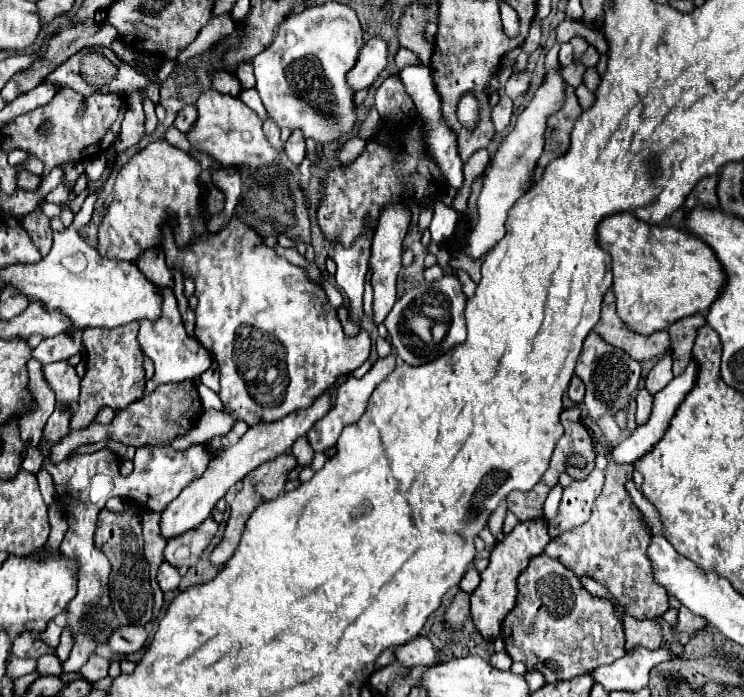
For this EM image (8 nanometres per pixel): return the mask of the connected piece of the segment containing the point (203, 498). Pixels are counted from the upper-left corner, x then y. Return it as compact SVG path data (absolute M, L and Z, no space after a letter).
M334 384L332 388L328 388L328 392L324 392L324 396L320 396L310 408L306 410L296 410L292 414L288 414L286 418L278 420L278 422L270 422L270 424L256 424L256 426L250 426L248 432L232 446L228 446L224 452L220 452L220 456L216 456L206 472L194 480L188 488L182 490L182 494L162 512L162 518L160 518L160 534L164 540L172 540L196 526L200 526L212 512L212 508L216 506L216 502L220 498L226 496L226 492L238 482L242 480L244 476L248 476L248 472L256 470L256 466L260 464L266 464L270 460L274 460L276 456L280 454L286 454L290 452L292 444L304 436L320 418L324 418L328 414L328 410L332 408L332 394L338 390L338 384Z

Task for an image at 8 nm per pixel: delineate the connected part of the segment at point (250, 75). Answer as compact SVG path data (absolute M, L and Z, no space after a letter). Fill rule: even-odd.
M250 62L240 64L236 76L238 76L242 88L254 88L254 72L252 72L252 64Z

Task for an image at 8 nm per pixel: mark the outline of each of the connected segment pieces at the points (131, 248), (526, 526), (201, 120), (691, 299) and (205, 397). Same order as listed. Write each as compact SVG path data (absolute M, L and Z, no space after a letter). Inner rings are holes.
M165 139L152 142L138 150L116 176L114 202L102 218L98 230L98 250L110 260L136 260L144 250L160 244L160 226L168 216L176 216L176 244L184 246L194 232L204 232L206 218L198 204L200 162Z
M536 518L536 520L528 520L528 522L520 522L510 534L506 534L494 548L492 556L490 556L490 564L488 568L480 574L482 582L480 586L474 590L474 594L470 596L470 604L472 604L472 620L474 626L478 628L478 632L486 638L486 640L496 640L500 636L500 624L504 620L504 616L514 608L516 602L516 594L518 594L518 576L522 574L522 570L528 566L528 562L534 556L540 556L544 552L544 548L548 546L552 538L548 536L548 524L544 518Z
M210 88L196 100L196 110L198 110L198 120L186 132L186 138L192 150L208 154L218 166L226 168L236 164L248 164L252 168L258 168L282 160L282 152L276 152L276 148L268 144L258 114L254 112L254 120L252 120L252 110L246 104L242 104L240 98Z
M628 212L612 214L598 224L598 244L612 256L618 316L638 334L666 330L684 316L708 310L724 284L724 272L712 248L682 228L662 230Z
M200 384L200 386L197 387L199 397L202 403L202 406L204 409L216 409L223 412L226 412L224 410L223 404L218 397L218 395L210 390L208 387L204 386L204 384Z

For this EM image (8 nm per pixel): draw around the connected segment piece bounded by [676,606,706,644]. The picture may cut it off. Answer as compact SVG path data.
M684 606L680 607L678 612L680 612L680 614L678 614L676 634L678 634L678 640L680 640L682 644L686 644L686 642L688 642L688 638L690 638L690 634L692 634L694 630L698 630L698 628L704 628L704 626L706 626L706 620L704 620L704 618L700 618L700 616L696 616L694 612L688 612L688 608Z

